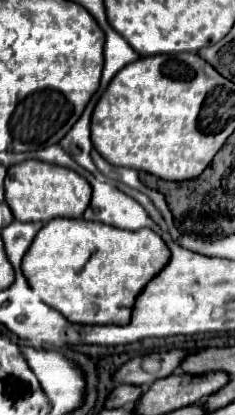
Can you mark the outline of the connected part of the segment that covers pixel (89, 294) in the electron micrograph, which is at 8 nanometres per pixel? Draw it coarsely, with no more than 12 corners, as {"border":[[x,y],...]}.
{"border":[[53,218],[23,258],[79,324],[129,324],[169,264],[149,228]]}

